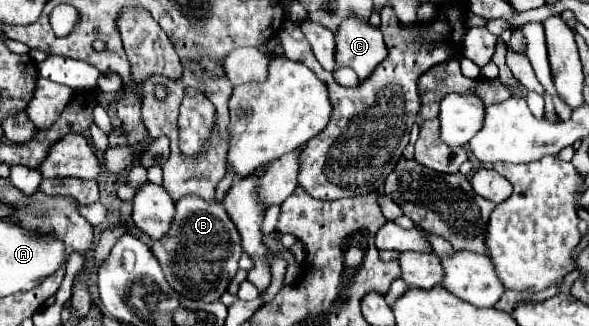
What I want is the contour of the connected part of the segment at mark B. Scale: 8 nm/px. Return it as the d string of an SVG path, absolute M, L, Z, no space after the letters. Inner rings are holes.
M185 195L177 201L169 233L155 241L151 251L161 263L169 285L177 293L193 301L213 303L227 291L229 281L239 269L237 261L241 257L241 239L235 223L231 223L231 217L221 203L209 203L197 195Z

